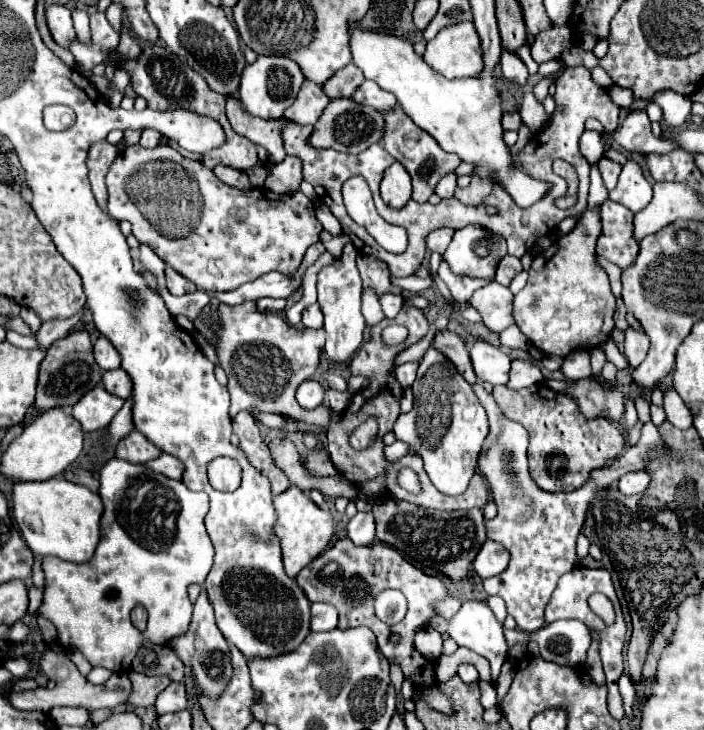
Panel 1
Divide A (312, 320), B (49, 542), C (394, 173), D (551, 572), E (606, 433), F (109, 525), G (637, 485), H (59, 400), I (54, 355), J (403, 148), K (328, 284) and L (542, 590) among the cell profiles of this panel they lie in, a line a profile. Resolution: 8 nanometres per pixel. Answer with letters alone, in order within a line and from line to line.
A
B
C
D L
E
F
G
H I
J
K

